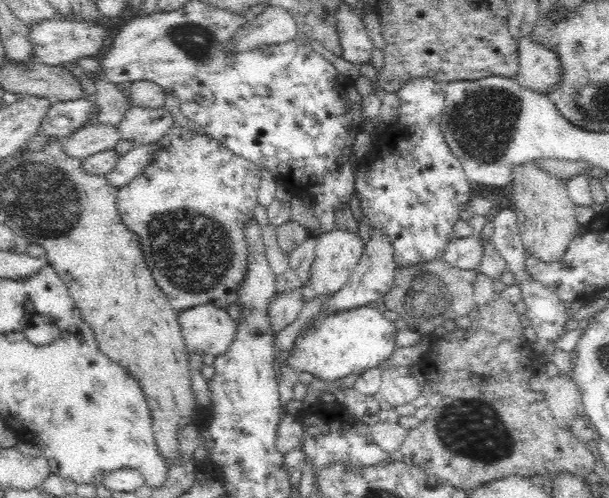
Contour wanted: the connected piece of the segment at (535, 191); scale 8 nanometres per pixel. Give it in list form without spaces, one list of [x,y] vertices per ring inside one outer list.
[[[530,162],[516,165],[512,169],[511,183],[508,189],[510,190],[509,198],[516,205],[518,232],[525,253],[546,263],[558,261],[566,253],[568,245],[580,227],[578,220],[576,220],[575,204],[567,193],[566,181]]]

